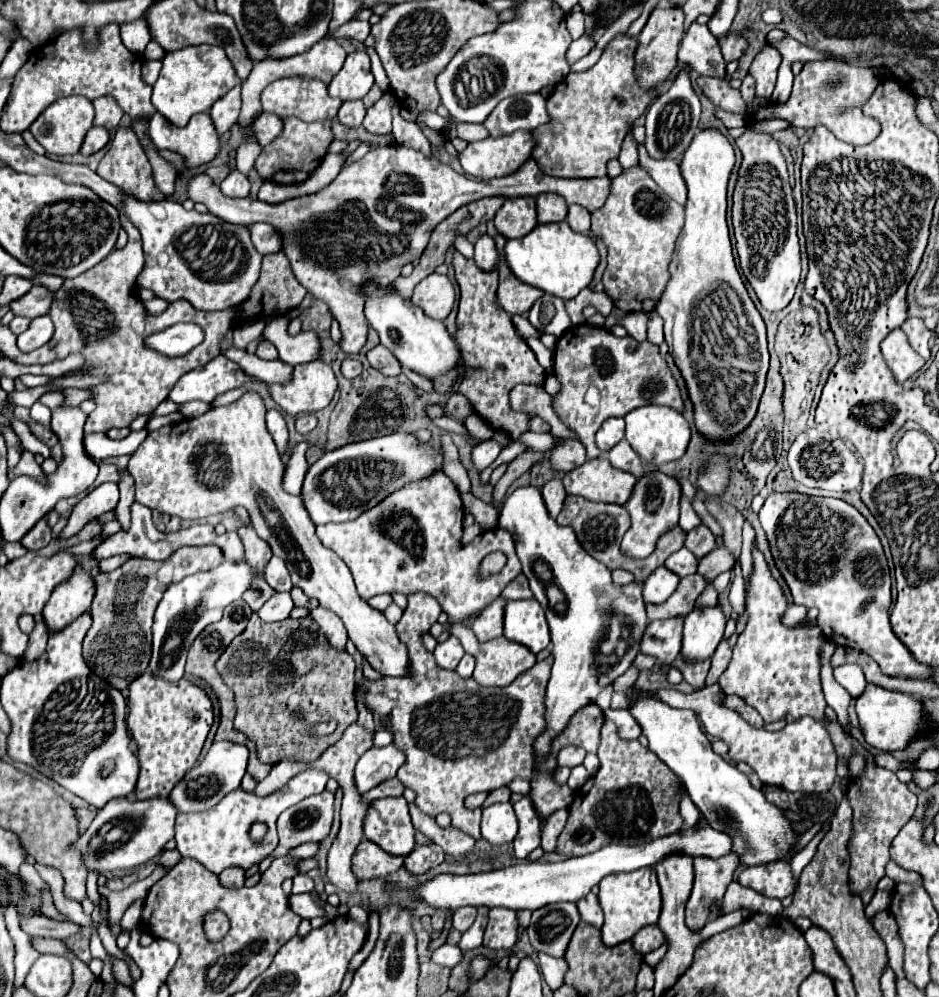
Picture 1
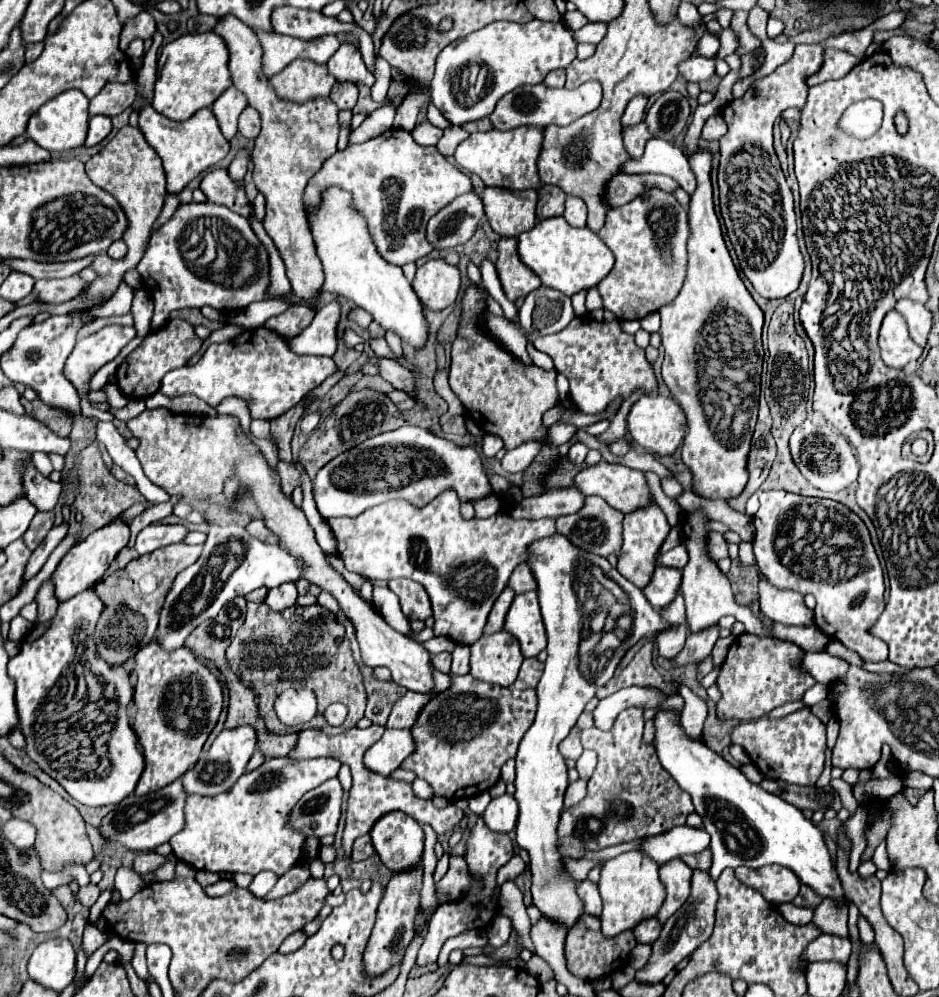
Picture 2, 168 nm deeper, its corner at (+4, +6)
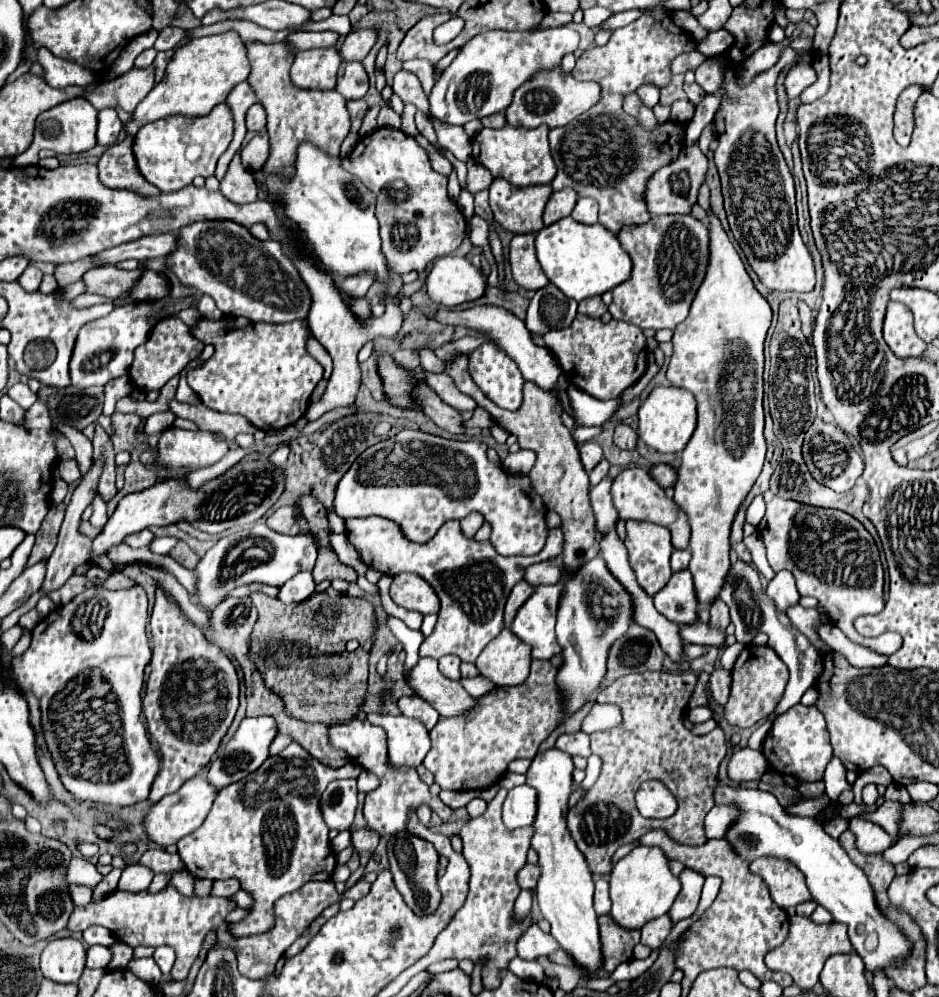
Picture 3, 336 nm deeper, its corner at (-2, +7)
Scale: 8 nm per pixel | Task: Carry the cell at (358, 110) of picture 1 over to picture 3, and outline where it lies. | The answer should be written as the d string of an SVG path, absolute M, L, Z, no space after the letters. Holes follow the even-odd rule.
M343 63L339 79L337 79L337 91L345 99L363 99L367 93L367 73L361 63Z

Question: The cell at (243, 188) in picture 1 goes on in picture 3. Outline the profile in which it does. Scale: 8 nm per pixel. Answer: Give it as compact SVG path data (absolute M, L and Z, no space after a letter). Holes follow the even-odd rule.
M259 133L251 139L245 149L241 149L241 159L243 159L243 165L249 169L249 171L255 171L255 169L261 169L265 165L269 157L269 135L267 133Z

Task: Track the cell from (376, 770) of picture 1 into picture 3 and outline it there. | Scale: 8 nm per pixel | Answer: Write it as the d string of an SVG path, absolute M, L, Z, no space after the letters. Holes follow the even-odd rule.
M367 714L367 720L387 731L389 759L393 767L419 767L429 751L429 733L419 719L405 715Z

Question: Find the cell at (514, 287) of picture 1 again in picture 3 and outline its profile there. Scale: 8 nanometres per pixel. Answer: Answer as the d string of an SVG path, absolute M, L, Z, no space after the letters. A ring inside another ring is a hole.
M515 235L511 239L511 253L509 253L509 261L511 261L511 271L513 271L513 279L525 287L525 289L543 289L549 279L545 277L537 257L535 257L535 243L533 243L535 235Z

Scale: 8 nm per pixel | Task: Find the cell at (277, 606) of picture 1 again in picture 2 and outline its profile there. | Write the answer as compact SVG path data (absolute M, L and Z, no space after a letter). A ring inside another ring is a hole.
M281 584L277 588L271 588L267 598L265 598L265 604L271 608L271 610L277 610L277 612L283 612L287 608L291 608L297 600L297 588L295 584Z

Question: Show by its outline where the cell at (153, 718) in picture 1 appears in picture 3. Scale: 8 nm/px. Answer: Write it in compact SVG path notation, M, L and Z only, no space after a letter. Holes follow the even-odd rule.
M161 585L157 587L151 615L151 637L153 657L145 683L143 713L149 735L157 741L163 755L161 771L149 795L149 799L157 803L203 771L219 749L239 707L239 677L231 659L217 645L211 645L197 625L185 619L177 601L173 601ZM203 695L213 695L213 703L201 699Z

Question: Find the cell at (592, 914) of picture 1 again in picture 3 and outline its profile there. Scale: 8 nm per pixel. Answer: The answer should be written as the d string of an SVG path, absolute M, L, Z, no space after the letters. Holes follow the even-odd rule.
M605 877L595 881L595 911L597 915L607 915L611 909L609 901L609 881Z

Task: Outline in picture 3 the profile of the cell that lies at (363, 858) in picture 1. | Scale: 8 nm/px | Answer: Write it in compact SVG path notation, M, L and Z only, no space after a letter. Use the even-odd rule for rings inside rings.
M355 829L351 831L351 839L353 839L353 847L357 849L359 857L361 857L361 865L367 863L367 859L371 859L377 843L379 843L379 835L371 829Z

